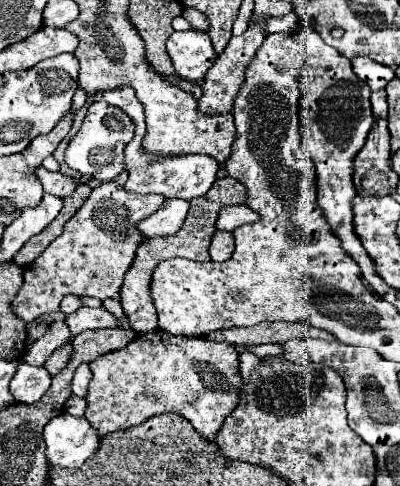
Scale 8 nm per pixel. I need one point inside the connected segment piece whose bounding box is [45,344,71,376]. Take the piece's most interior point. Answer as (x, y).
(59, 359)

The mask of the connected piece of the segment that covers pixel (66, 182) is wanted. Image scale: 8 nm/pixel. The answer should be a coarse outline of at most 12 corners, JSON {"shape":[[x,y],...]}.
{"shape":[[41,168],[45,192],[61,196],[71,196],[77,188],[73,178],[59,172],[49,172]]}

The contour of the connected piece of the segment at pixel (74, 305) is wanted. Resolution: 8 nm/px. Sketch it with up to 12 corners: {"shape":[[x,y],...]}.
{"shape":[[68,294],[61,301],[65,315],[75,312],[82,303],[77,295]]}

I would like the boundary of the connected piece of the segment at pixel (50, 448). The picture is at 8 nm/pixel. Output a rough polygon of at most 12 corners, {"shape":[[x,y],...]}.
{"shape":[[67,412],[43,430],[49,464],[79,468],[99,448],[87,418]]}

